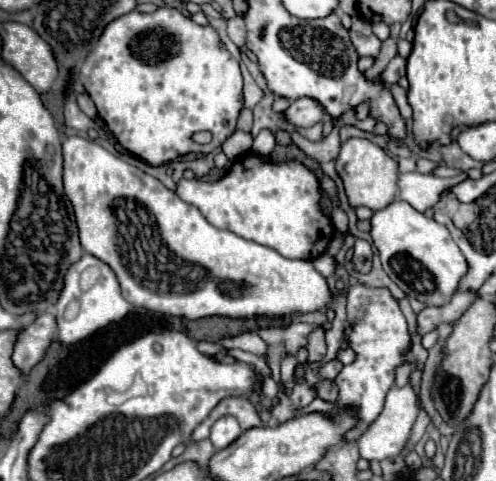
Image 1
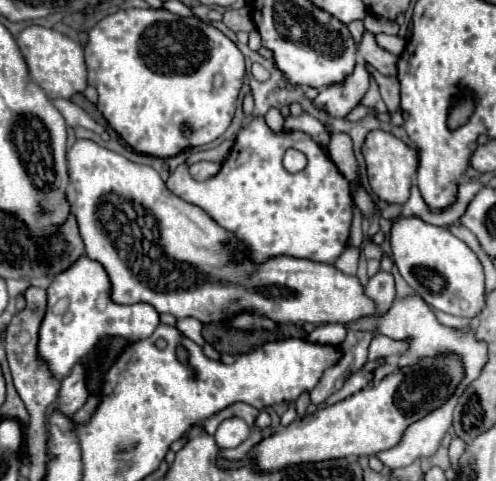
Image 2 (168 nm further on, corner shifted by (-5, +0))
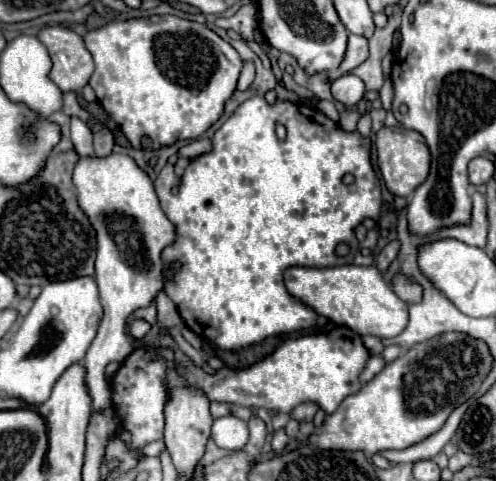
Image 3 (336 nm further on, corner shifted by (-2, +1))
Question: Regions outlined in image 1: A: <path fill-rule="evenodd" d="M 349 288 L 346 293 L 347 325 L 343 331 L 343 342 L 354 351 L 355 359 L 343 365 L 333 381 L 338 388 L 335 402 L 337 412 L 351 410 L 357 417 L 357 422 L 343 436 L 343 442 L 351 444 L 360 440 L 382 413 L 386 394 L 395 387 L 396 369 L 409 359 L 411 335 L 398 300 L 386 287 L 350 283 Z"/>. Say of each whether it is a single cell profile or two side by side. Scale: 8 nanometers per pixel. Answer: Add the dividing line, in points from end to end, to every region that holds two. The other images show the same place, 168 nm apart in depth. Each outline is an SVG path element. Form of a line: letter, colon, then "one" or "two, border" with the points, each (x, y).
A: one

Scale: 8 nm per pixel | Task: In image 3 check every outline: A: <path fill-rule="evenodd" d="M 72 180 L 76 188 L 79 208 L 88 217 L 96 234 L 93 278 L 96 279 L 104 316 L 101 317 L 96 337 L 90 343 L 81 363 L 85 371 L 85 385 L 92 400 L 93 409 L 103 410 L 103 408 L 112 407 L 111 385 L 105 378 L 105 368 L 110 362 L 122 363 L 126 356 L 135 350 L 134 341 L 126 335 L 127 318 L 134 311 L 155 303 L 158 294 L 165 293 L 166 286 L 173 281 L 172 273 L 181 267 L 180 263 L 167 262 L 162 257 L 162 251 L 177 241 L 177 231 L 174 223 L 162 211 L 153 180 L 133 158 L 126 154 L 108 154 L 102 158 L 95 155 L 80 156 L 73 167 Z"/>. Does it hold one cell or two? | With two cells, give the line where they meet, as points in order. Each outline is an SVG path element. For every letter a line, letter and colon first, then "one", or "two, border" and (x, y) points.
A: one

